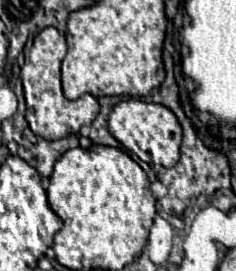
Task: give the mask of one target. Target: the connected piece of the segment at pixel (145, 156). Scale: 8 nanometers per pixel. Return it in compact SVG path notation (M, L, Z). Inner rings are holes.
M136 98L122 100L114 106L114 112L110 114L108 120L110 134L134 156L140 160L160 166L174 166L180 158L180 142L182 142L182 128L176 120L176 116L162 104L152 104L152 102L142 102Z

